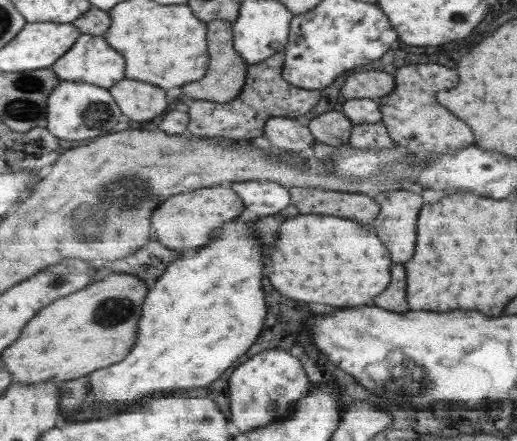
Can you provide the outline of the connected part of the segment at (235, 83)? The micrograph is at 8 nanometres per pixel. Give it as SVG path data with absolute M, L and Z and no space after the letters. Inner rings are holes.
M213 20L207 24L208 51L210 66L204 80L196 84L186 84L182 92L193 100L208 100L226 103L234 100L246 86L247 68L249 65L235 50L233 45L233 23L228 20Z

